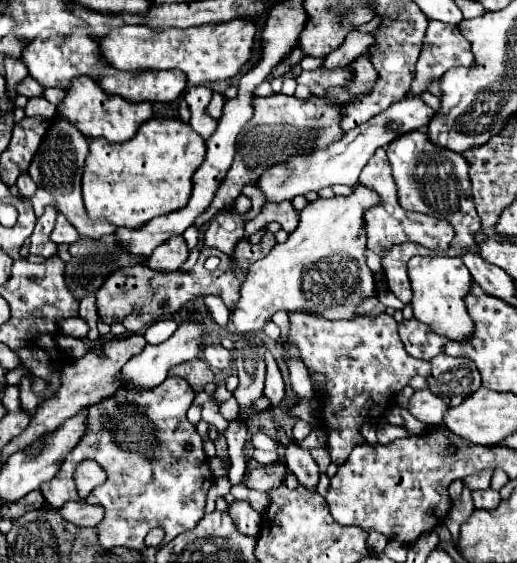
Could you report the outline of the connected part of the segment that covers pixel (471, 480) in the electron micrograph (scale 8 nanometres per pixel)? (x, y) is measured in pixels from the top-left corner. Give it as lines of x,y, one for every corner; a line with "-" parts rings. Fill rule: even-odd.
482,470
482,472
476,472
472,476
466,476
464,484
470,490
486,490
486,488
490,488
490,478
492,478
492,470

